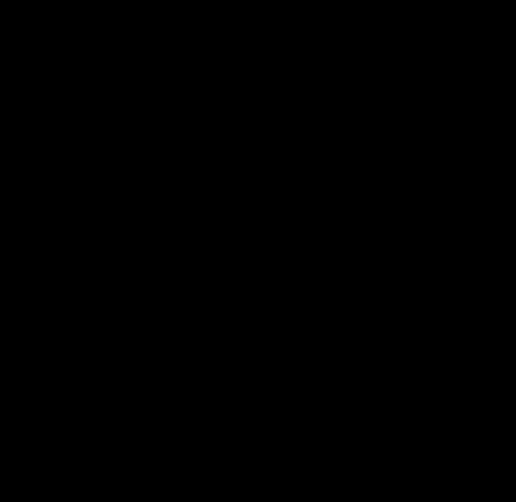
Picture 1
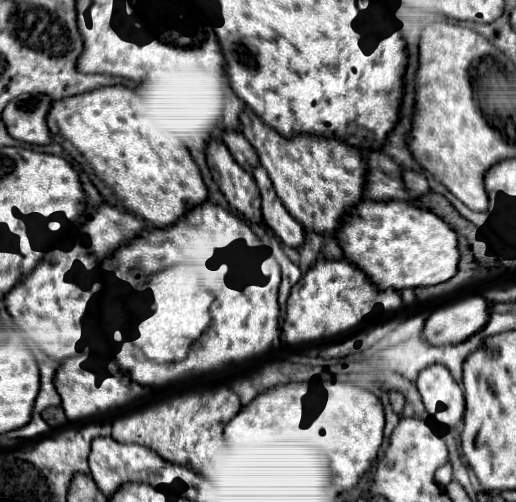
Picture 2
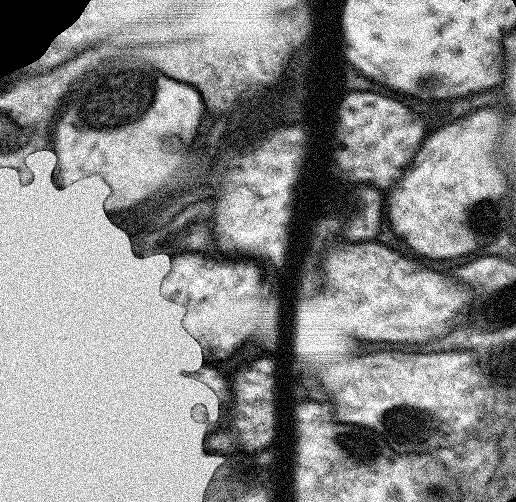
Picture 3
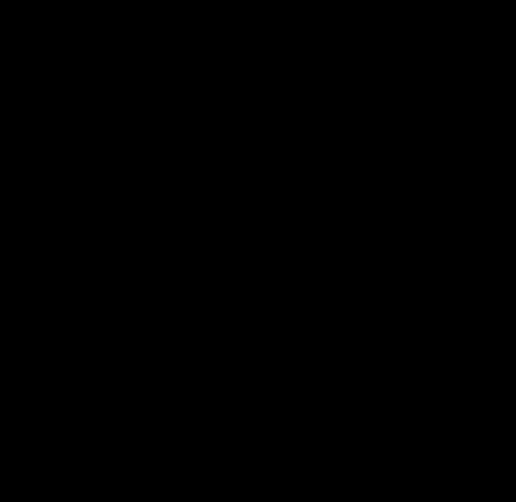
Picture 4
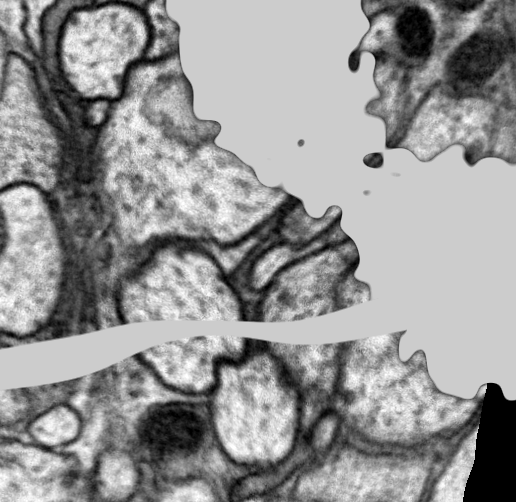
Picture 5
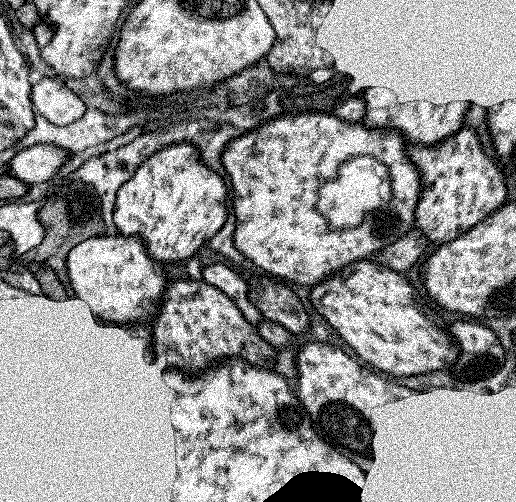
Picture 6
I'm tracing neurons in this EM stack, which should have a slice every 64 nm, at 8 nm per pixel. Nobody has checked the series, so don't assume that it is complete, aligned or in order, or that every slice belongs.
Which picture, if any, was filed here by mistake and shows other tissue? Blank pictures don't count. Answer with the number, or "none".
none

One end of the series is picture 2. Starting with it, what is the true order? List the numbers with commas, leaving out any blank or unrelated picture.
2, 6, 5, 3

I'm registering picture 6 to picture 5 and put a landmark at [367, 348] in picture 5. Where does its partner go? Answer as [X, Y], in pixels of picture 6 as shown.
[199, 388]

